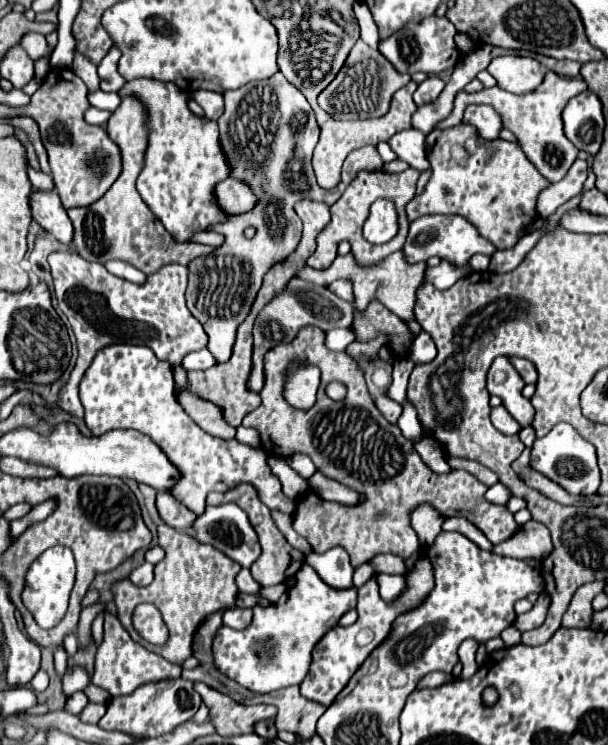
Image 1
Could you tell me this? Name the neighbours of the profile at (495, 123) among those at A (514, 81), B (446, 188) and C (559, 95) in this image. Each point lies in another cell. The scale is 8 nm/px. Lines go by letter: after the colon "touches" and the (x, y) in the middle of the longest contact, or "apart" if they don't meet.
A: apart
B: touches (478, 132)
C: touches (486, 104)

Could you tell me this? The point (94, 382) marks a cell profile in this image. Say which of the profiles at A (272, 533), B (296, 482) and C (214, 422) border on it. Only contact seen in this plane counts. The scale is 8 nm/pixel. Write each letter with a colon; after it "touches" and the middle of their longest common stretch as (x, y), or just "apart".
A: touches (236, 486)
B: touches (279, 480)
C: touches (190, 415)

